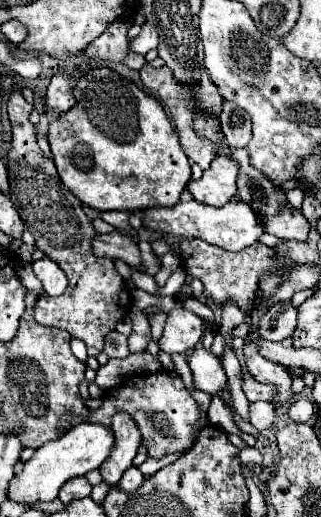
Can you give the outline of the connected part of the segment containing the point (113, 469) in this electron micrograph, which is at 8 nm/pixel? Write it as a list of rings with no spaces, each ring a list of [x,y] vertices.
[[[116,414],[112,420],[112,434],[114,434],[114,448],[106,462],[100,466],[102,482],[108,486],[116,486],[122,474],[132,466],[136,450],[142,442],[138,426],[126,414]]]

